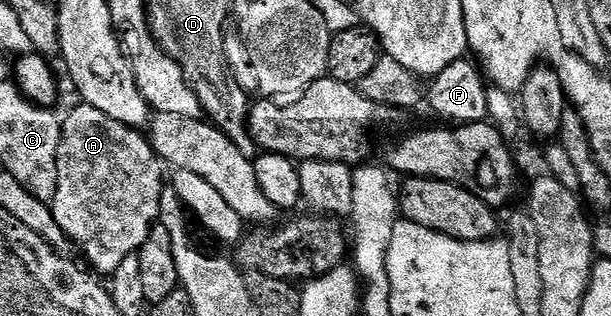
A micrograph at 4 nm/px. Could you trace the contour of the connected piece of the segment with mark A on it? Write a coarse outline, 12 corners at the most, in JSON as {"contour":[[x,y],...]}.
{"contour":[[84,103],[64,114],[55,223],[112,275],[161,216],[163,162]]}

